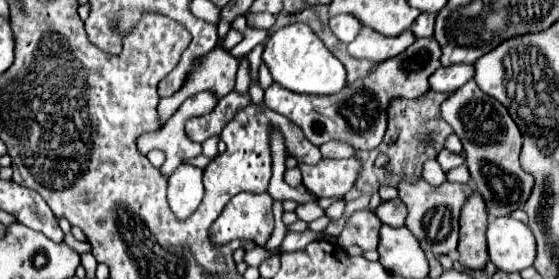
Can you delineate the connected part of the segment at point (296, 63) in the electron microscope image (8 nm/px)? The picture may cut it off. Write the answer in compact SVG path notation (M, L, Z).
M293 24L279 28L265 44L263 62L269 66L271 76L277 84L281 84L287 90L299 92L299 94L335 94L345 86L345 66L325 48L325 44L315 36L315 32L307 24Z

